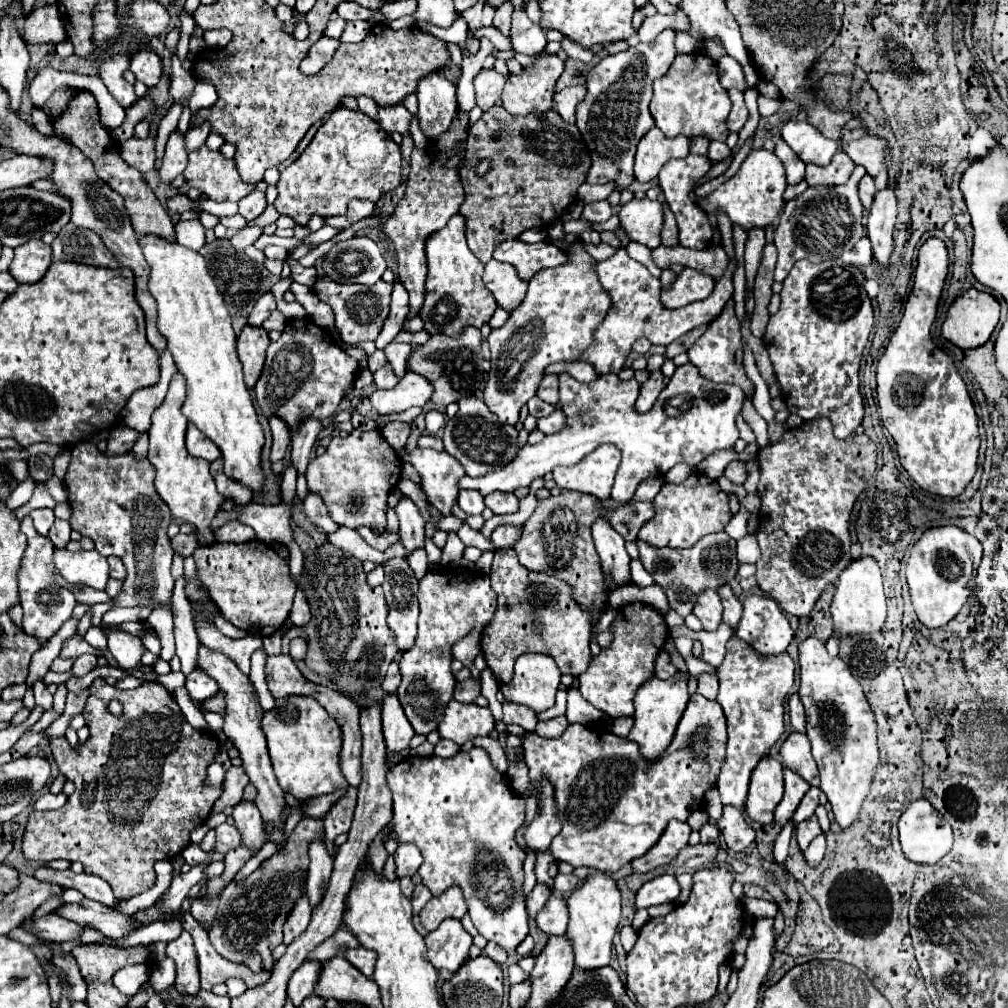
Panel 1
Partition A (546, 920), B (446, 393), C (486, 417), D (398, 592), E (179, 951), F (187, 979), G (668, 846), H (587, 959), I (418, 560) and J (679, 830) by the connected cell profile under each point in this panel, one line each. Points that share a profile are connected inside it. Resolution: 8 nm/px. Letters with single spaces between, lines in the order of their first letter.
A
B
C
D
E F
G J
H
I

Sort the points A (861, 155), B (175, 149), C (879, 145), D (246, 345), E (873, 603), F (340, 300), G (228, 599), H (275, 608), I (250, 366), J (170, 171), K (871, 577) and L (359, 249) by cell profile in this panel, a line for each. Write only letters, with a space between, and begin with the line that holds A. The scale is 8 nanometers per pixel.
A C
B J
D I
E K
F
G H
L

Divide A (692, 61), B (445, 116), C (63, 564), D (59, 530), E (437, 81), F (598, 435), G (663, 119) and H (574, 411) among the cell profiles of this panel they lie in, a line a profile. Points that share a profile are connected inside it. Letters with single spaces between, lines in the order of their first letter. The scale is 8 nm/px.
A G
B E
C
D
F H

